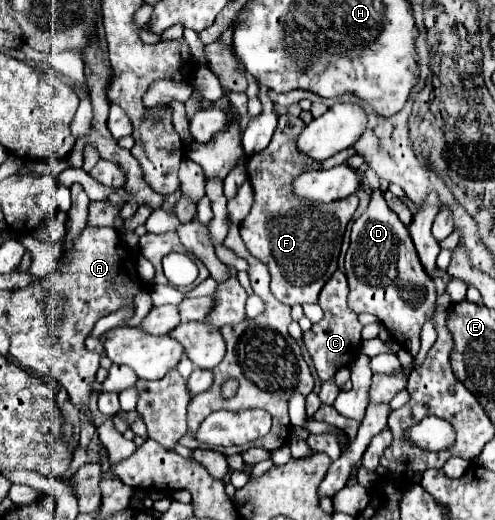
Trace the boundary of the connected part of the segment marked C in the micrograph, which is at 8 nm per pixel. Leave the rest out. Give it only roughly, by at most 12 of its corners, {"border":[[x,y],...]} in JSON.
{"border":[[336,270],[320,292],[324,318],[304,332],[320,380],[360,352],[362,324]]}

